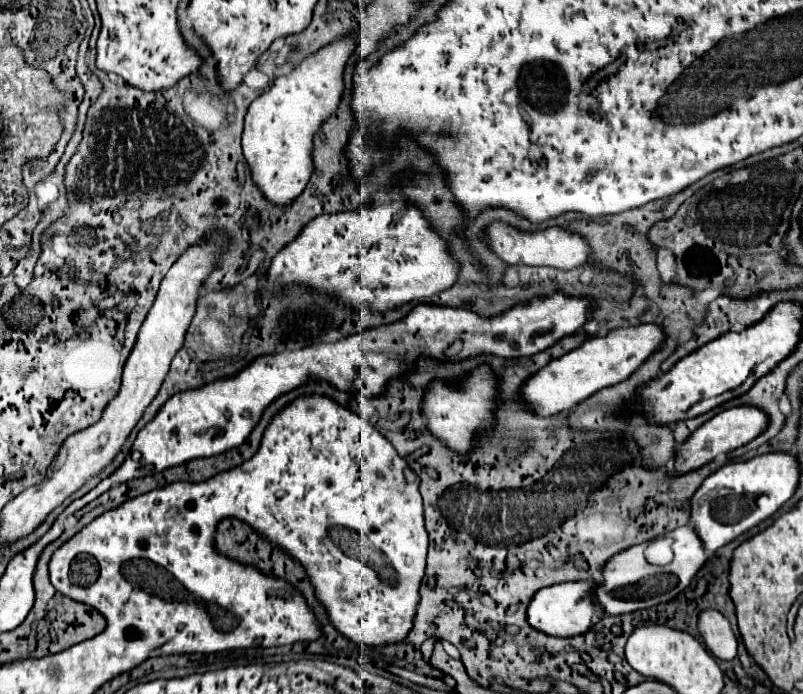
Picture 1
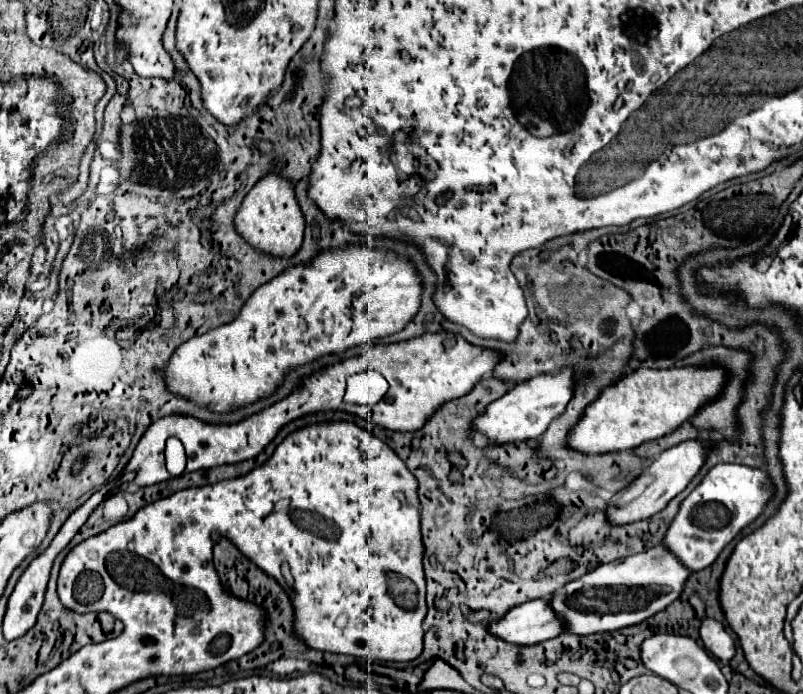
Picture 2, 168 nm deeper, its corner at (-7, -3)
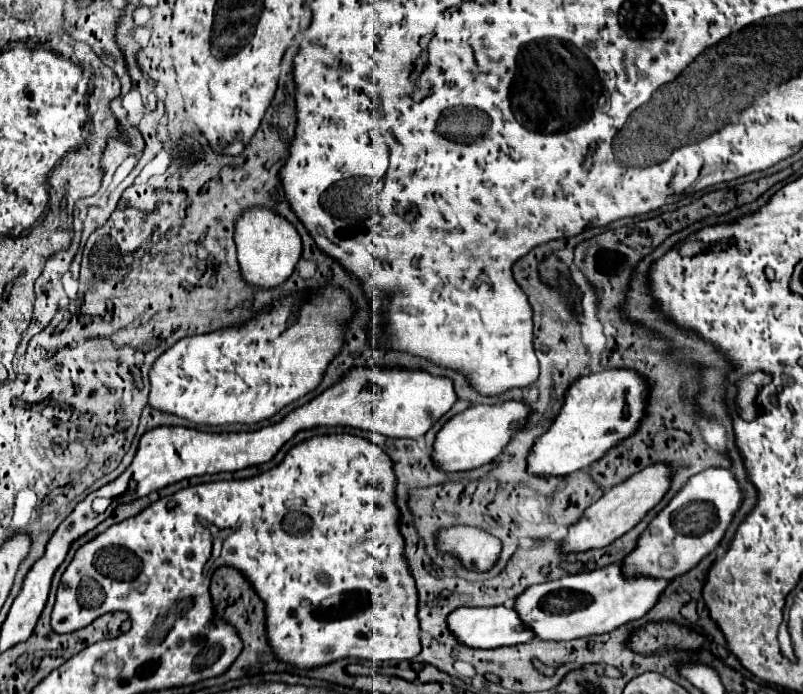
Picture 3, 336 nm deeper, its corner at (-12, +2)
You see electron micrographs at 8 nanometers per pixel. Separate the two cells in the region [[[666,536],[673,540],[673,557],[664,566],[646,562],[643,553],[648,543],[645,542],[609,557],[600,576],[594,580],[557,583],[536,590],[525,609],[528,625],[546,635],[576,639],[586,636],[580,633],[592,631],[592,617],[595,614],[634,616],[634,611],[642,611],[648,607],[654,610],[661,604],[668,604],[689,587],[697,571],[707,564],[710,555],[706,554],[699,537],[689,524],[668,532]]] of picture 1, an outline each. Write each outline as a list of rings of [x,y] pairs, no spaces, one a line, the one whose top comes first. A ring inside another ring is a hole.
[[[689,524],[668,532],[666,536],[673,540],[671,546],[673,557],[672,561],[664,566],[646,562],[643,553],[647,549],[647,542],[616,553],[605,561],[600,576],[594,579],[595,589],[591,595],[593,604],[602,608],[603,616],[627,614],[634,616],[634,611],[642,611],[648,607],[654,610],[661,604],[668,604],[689,587],[697,571],[707,564],[710,555],[706,554],[699,537]]]
[[[586,580],[557,583],[536,590],[536,594],[533,594],[527,609],[525,609],[525,620],[537,632],[546,635],[573,639],[586,636],[580,635],[580,633],[592,631],[592,617],[595,614],[603,614],[602,608],[593,604],[591,597],[593,589],[595,589],[594,580]]]

